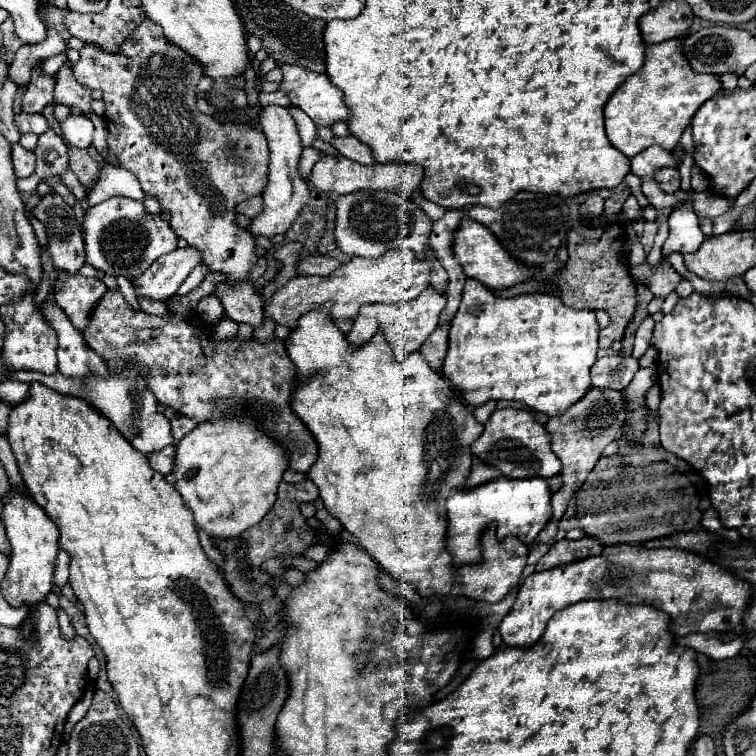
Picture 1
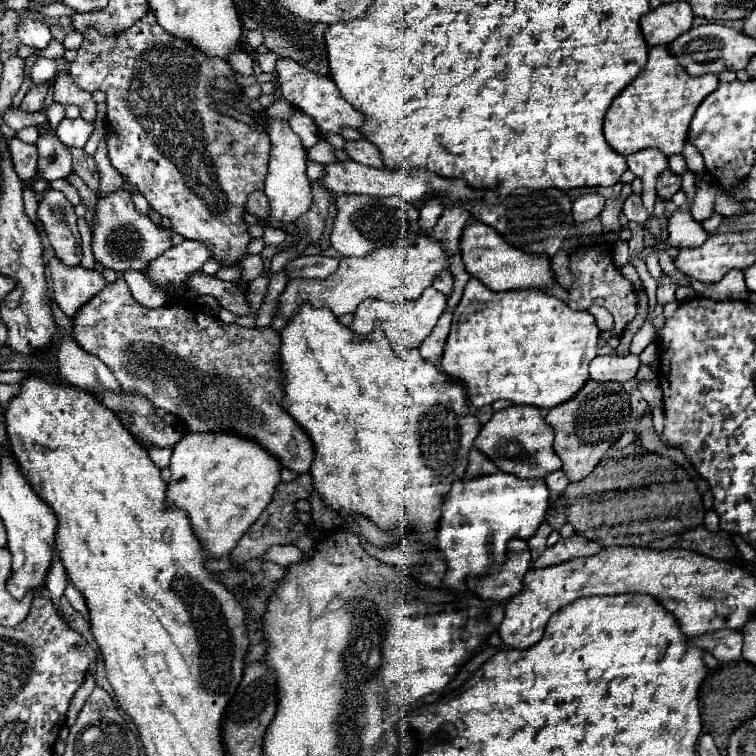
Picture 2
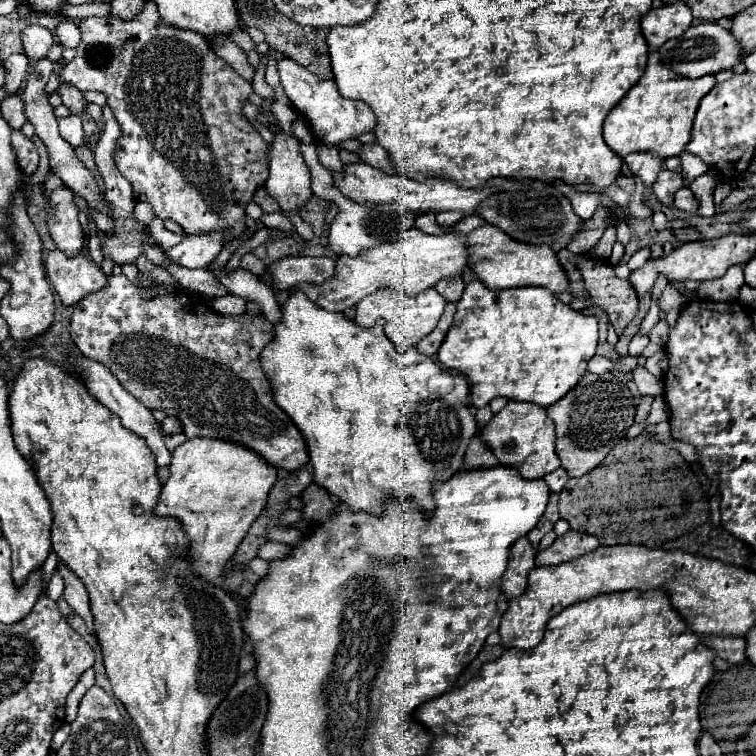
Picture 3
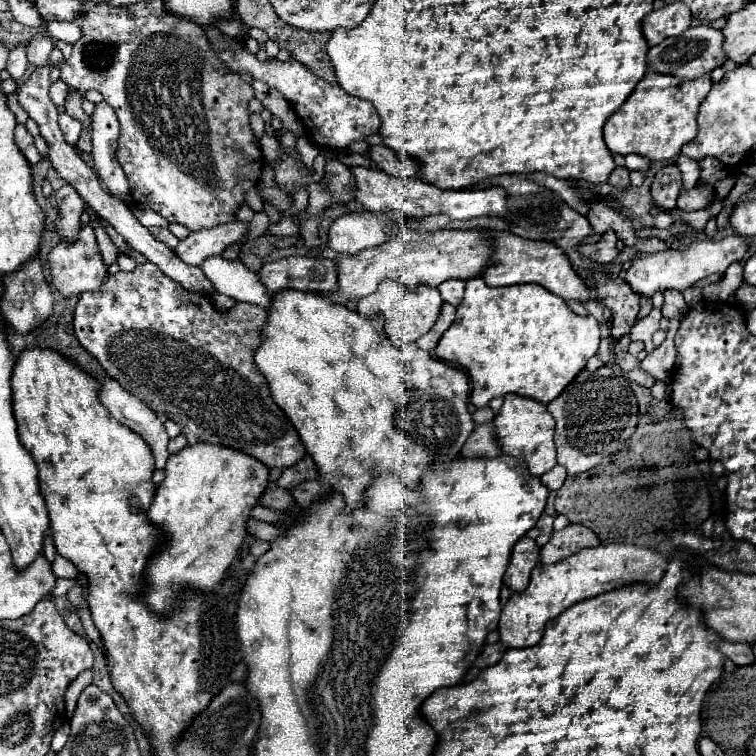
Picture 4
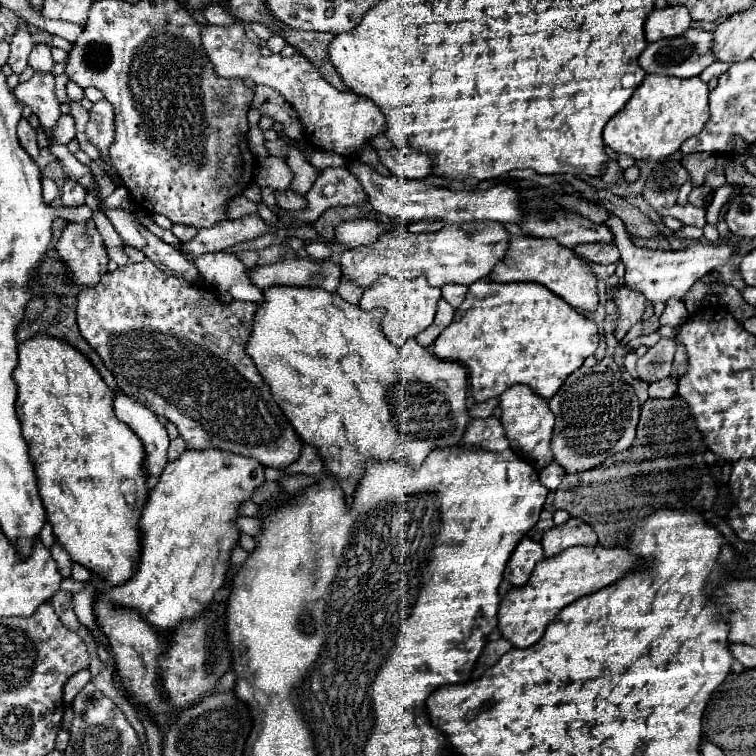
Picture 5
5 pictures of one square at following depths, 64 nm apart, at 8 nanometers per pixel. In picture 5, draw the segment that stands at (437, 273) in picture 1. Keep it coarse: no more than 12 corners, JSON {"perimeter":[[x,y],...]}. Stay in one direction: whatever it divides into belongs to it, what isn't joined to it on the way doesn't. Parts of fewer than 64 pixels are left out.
{"perimeter":[[460,284],[442,286],[442,298],[454,308],[464,302],[468,288]]}

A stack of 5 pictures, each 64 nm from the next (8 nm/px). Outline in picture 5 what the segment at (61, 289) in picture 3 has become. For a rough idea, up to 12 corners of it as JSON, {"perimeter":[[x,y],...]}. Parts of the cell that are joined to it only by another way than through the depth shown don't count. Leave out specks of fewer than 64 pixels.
{"perimeter":[[92,220],[70,222],[56,244],[78,286],[94,286],[108,252]]}

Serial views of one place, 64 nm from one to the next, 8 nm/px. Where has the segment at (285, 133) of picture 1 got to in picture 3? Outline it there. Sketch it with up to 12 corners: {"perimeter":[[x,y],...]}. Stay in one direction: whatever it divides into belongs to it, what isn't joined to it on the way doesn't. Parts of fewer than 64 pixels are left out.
{"perimeter":[[276,132],[266,190],[282,212],[312,196],[298,140]]}

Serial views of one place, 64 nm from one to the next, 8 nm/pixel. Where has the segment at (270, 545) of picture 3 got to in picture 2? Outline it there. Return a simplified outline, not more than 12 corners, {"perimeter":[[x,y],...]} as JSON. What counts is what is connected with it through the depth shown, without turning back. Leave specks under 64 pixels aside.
{"perimeter":[[296,546],[268,548],[262,558],[280,566],[300,562]]}

